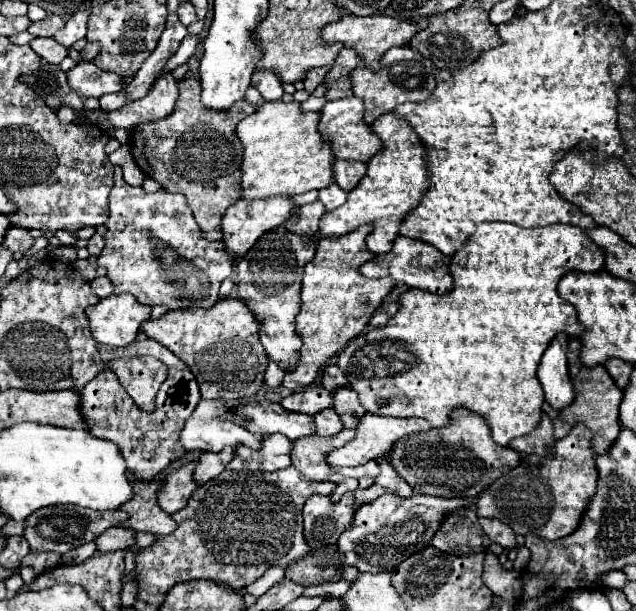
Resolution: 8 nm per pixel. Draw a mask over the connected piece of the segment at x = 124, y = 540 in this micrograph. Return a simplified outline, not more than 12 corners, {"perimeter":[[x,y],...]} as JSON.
{"perimeter":[[114,526],[94,540],[98,552],[134,546],[134,530]]}

